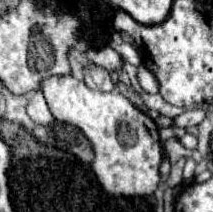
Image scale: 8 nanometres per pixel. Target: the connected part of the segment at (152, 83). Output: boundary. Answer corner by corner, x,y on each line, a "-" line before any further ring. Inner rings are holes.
144,65
138,67
138,79
140,79
140,85
146,93
158,93
158,81

